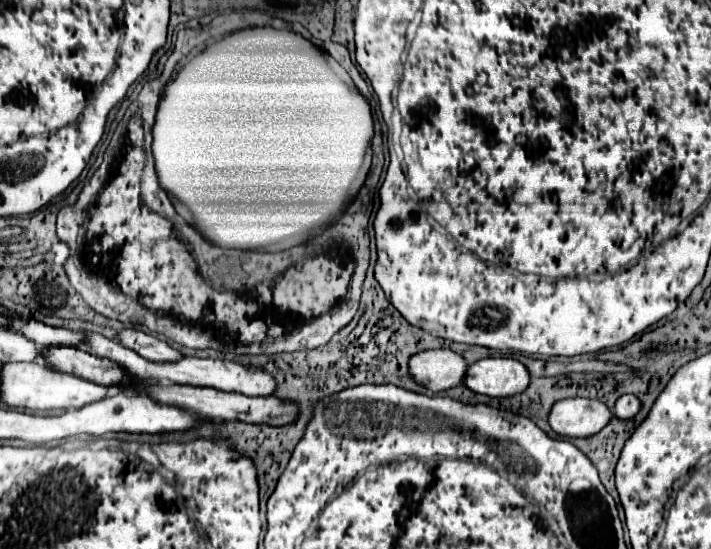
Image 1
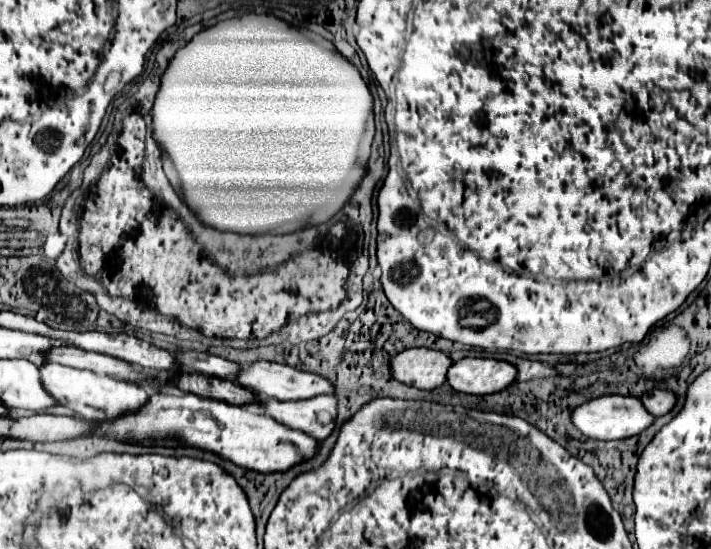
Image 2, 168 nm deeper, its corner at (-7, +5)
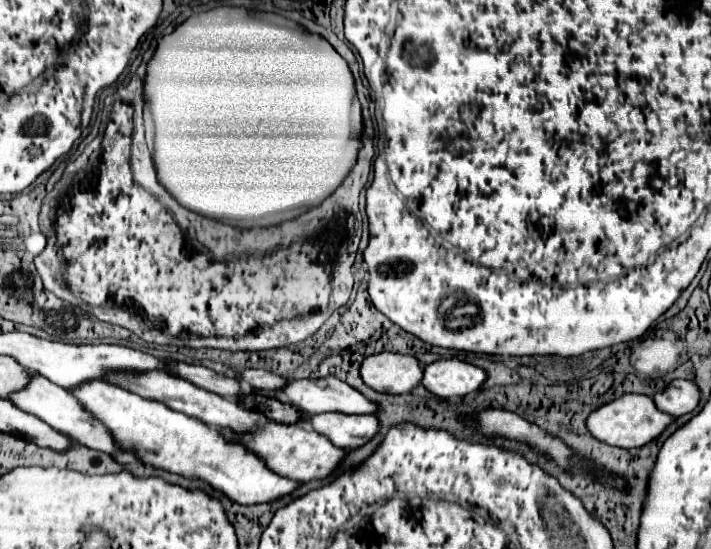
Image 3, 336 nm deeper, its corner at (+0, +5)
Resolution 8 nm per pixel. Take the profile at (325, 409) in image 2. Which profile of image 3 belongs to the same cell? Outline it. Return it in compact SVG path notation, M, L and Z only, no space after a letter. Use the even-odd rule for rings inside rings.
M338 411L302 415L304 423L316 433L328 437L336 447L360 447L378 431L378 419L374 415L344 415Z

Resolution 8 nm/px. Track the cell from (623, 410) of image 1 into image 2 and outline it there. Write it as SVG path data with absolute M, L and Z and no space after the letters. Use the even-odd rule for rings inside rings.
M653 389L653 391L647 391L643 397L641 397L645 409L655 415L655 417L661 417L661 415L667 415L675 403L677 403L677 395L673 391L661 391L661 389Z

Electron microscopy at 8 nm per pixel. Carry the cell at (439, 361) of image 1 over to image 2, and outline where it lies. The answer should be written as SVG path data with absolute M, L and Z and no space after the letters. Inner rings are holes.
M405 349L391 357L389 371L399 383L413 385L417 389L437 389L445 383L451 359L445 353L433 349Z

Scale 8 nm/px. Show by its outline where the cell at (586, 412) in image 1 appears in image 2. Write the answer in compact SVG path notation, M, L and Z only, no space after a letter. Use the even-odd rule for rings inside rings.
M603 395L579 405L571 415L575 427L591 437L601 441L615 441L615 439L629 439L643 433L647 427L653 425L655 417L643 407L641 399L637 397L623 397L623 395Z

